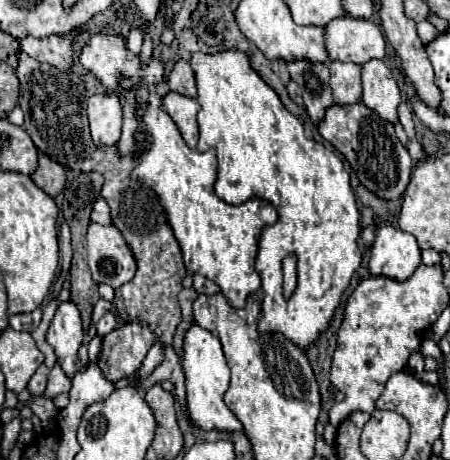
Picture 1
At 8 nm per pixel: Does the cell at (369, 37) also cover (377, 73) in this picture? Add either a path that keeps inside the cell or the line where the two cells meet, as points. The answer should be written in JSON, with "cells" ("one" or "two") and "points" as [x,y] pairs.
{"cells":"two","points":[[361,66],[364,65],[364,62],[370,61],[371,59],[383,60]]}

